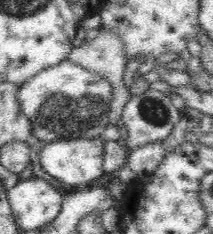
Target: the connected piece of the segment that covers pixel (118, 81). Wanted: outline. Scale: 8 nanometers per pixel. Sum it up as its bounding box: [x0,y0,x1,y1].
[68,29,130,124]

